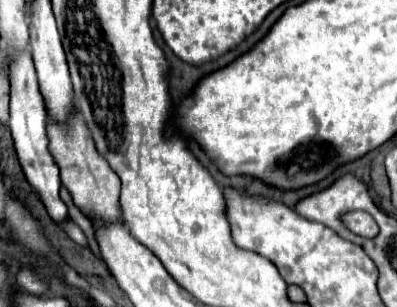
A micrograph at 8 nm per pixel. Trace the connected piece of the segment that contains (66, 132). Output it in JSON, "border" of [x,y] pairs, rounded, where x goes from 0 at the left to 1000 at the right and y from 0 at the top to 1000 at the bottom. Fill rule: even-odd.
{"border":[[[196,378],[196,384],[181,384],[161,410],[141,410],[141,397],[131,397],[121,384],[121,450],[126,450],[126,495],[136,502],[136,515],[151,541],[156,599],[181,632],[186,664],[217,704],[227,704],[237,691],[237,697],[252,697],[272,723],[297,717],[302,710],[302,671],[297,671],[302,580],[272,541],[272,528],[247,502],[237,463],[227,450],[227,423],[222,423],[217,397]]]}

